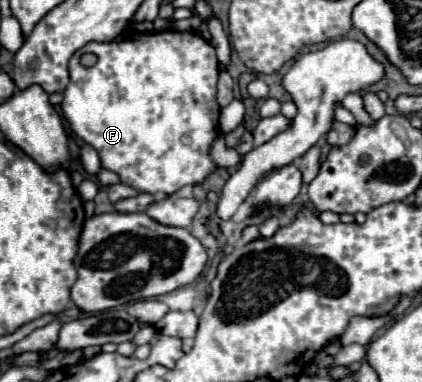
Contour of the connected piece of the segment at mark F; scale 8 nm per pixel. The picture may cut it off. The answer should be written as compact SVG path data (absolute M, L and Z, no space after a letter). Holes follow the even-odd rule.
M129 30L111 42L89 42L69 60L71 82L61 102L65 118L71 122L75 134L99 152L103 168L119 174L123 184L141 192L169 196L187 184L201 184L215 168L209 148L219 134L219 104L215 98L219 60L215 48L195 34L179 30ZM87 52L97 56L97 64L91 68L79 62Z

